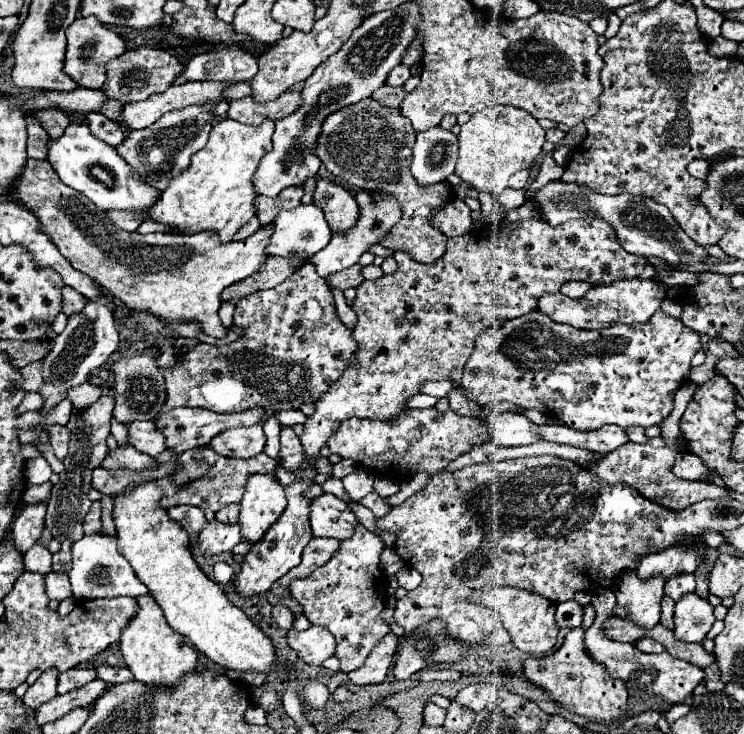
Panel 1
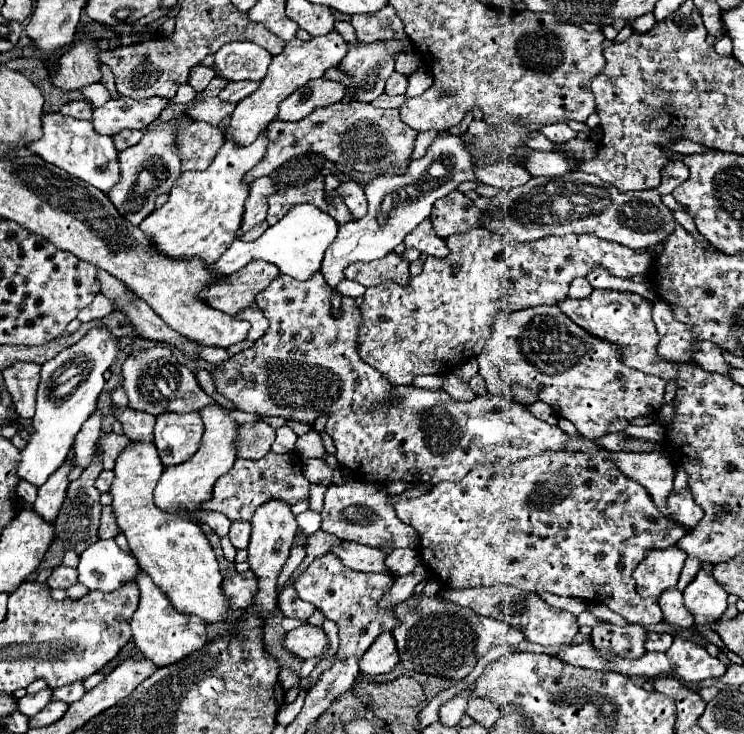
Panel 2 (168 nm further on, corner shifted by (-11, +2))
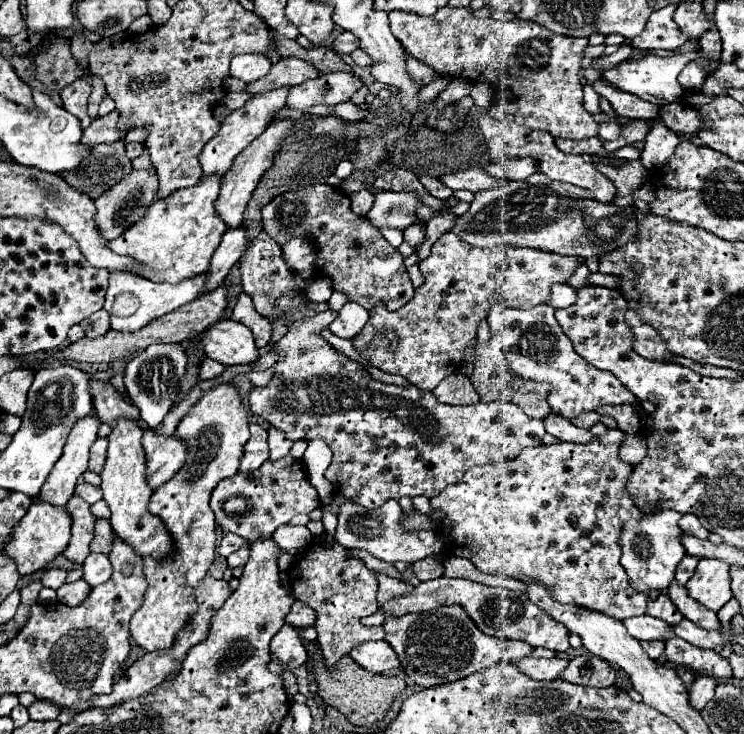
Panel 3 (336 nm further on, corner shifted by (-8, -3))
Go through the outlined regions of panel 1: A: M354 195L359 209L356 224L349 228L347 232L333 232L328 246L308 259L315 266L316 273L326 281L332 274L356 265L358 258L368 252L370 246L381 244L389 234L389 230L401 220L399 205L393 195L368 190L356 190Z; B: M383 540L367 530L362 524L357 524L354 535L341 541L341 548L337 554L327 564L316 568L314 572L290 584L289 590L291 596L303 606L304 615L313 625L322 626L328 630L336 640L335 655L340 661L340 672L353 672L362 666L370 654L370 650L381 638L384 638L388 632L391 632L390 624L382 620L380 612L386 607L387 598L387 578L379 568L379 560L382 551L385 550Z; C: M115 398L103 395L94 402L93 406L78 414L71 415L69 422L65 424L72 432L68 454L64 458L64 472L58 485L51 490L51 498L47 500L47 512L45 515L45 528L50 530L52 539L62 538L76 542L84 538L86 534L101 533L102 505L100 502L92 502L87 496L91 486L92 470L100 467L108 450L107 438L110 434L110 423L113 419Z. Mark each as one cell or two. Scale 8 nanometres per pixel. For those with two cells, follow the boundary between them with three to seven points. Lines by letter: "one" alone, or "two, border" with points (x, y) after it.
A: one
B: one
C: two, border (93, 502), (83, 518), (82, 528), (84, 532)

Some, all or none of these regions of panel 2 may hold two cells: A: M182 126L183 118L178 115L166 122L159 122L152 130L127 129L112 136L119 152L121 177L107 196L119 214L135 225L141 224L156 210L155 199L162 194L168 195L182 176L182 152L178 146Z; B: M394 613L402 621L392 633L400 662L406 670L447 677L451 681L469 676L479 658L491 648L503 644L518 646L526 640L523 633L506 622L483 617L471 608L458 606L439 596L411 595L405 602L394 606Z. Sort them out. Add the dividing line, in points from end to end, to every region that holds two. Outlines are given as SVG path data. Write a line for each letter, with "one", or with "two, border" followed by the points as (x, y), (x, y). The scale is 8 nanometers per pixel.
A: two, border (144, 131), (139, 141), (119, 152)
B: one

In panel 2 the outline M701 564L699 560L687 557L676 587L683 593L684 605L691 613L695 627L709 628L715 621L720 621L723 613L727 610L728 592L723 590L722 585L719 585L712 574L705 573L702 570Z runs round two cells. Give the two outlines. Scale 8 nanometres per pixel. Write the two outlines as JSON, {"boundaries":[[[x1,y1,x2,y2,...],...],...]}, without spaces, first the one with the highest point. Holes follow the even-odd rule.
{"boundaries":[[[688,558,684,562,683,569,681,569,680,578,676,584,677,589,681,593,692,583,695,576,698,576,698,572,702,570,701,562,696,559]],[[699,571,683,591,684,605,691,613,695,627,709,628,715,621,720,621,727,610,727,595,712,574]]]}

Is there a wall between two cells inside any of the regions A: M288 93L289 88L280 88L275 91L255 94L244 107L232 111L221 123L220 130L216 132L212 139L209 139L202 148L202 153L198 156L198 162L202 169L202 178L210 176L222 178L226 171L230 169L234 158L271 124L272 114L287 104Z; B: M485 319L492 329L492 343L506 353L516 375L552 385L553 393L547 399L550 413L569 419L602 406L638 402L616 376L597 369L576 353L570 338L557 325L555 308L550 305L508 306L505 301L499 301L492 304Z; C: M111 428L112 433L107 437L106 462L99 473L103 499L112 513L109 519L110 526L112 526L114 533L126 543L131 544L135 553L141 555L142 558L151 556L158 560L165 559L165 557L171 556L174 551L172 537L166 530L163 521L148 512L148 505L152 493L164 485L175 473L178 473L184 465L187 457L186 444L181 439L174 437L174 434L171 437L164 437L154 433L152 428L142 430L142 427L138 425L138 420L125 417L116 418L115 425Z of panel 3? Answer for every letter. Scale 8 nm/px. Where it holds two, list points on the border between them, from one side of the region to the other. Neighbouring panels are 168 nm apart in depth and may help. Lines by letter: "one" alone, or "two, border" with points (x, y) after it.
A: one
B: one
C: two, border (144, 430), (141, 438), (144, 472), (146, 484), (152, 492)

